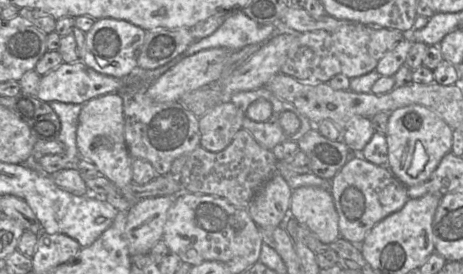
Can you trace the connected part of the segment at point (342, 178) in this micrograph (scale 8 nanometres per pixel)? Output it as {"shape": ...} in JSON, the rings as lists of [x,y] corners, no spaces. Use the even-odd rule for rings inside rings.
{"shape":[[[350,158],[330,182],[331,195],[339,216],[340,237],[357,245],[363,242],[367,233],[378,222],[403,208],[409,200],[408,188],[391,173],[387,166],[378,166],[365,159]]]}

